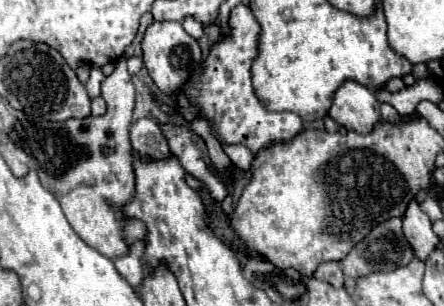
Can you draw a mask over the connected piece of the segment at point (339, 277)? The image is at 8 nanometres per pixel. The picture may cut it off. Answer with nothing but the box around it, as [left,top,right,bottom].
[314,261,344,287]

